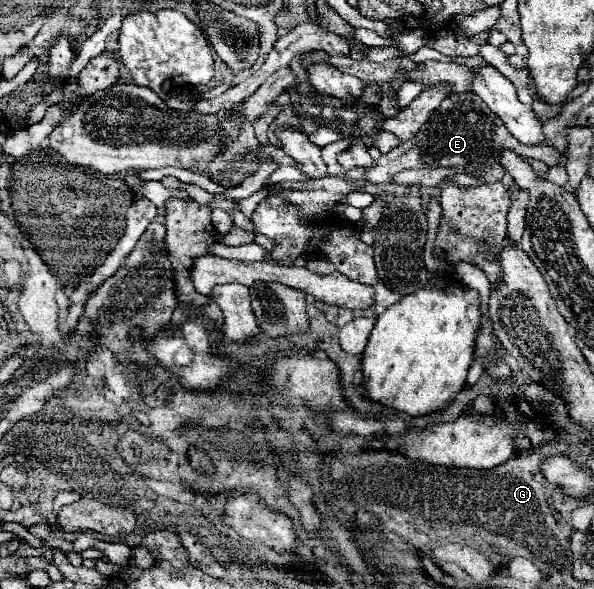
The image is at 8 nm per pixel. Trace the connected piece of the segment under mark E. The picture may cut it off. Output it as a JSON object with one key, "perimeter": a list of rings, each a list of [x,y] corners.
{"perimeter":[[[456,94],[442,100],[440,108],[430,116],[430,120],[420,128],[418,136],[412,140],[396,146],[392,152],[382,154],[378,160],[374,160],[374,166],[368,168],[366,180],[368,184],[384,184],[392,182],[392,176],[408,170],[408,168],[450,168],[460,166],[466,170],[466,174],[476,176],[480,184],[490,184],[496,180],[502,180],[502,168],[498,168],[498,162],[494,160],[494,148],[512,148],[520,156],[530,156],[536,160],[542,160],[548,166],[560,166],[562,164],[562,152],[558,152],[552,146],[532,146],[526,148],[524,144],[518,144],[510,132],[506,132],[506,126],[490,108],[486,108],[484,100],[478,98],[478,94]]]}

